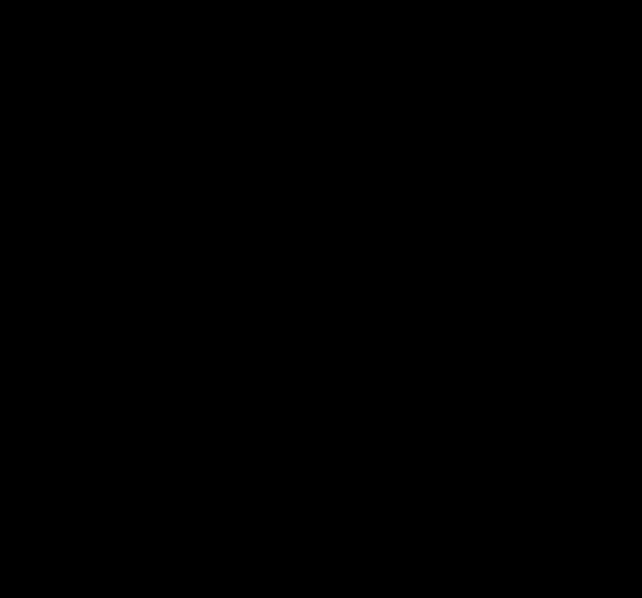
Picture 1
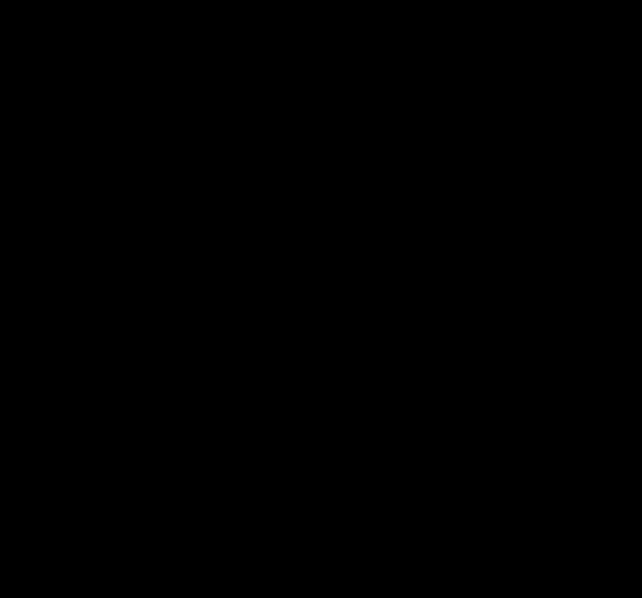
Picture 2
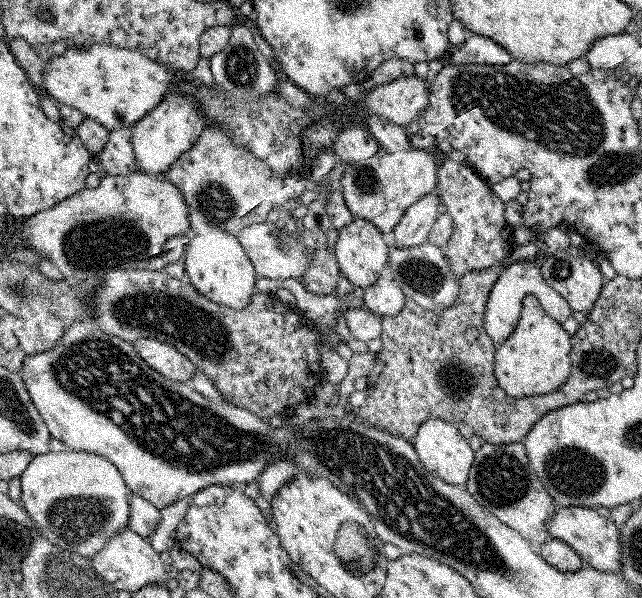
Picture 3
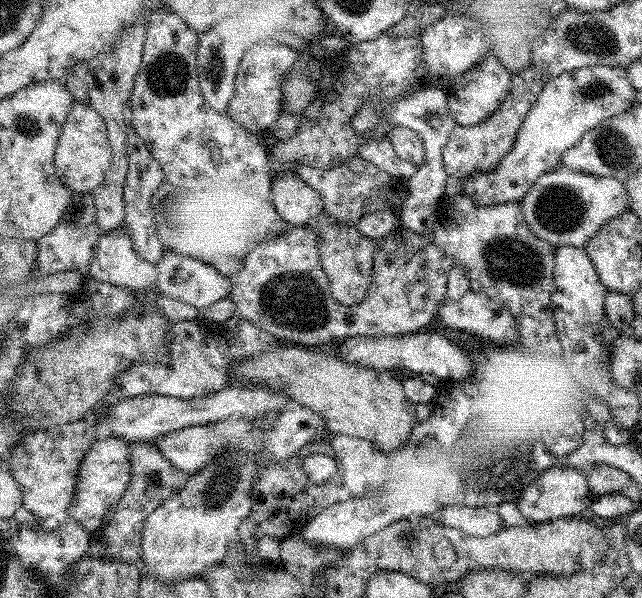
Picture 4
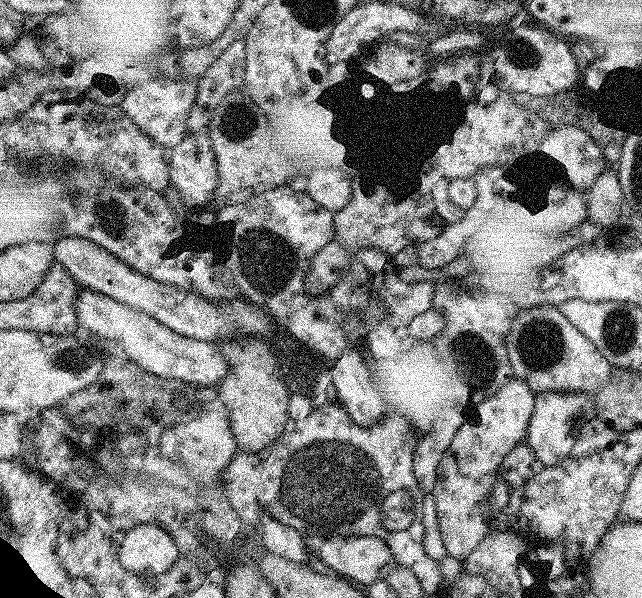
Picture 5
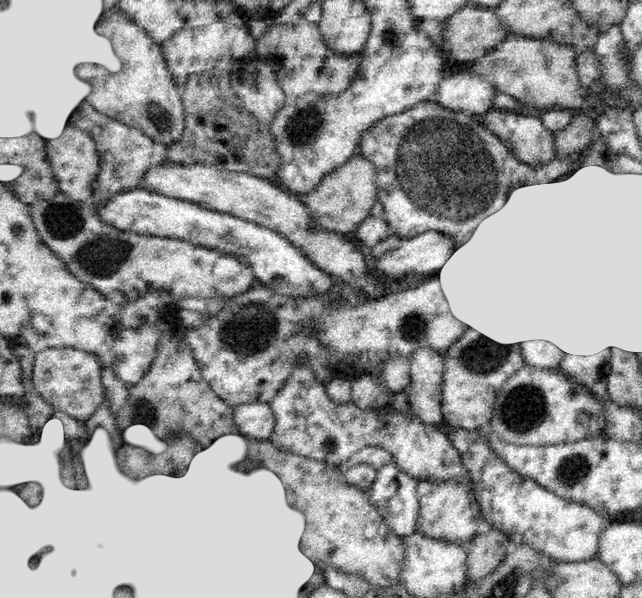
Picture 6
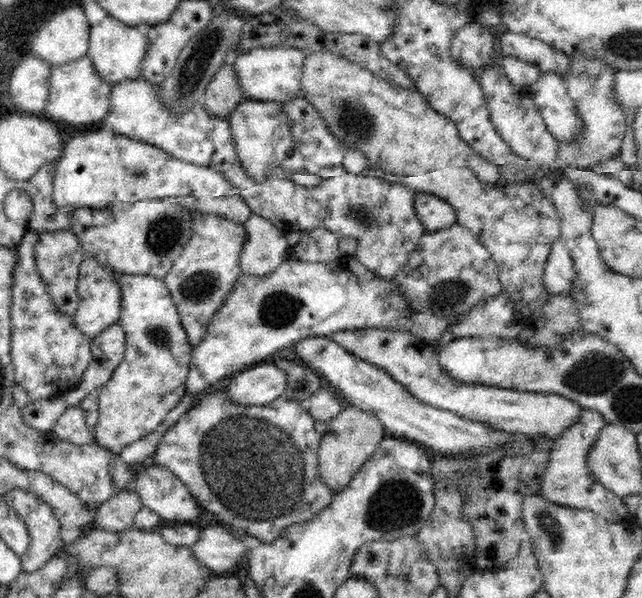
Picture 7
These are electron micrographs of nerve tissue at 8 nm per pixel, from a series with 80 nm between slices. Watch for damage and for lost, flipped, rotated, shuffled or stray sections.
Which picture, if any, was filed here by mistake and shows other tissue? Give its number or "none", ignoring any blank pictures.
3

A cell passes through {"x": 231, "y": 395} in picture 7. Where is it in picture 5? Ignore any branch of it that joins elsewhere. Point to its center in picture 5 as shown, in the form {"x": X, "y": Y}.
{"x": 347, "y": 370}

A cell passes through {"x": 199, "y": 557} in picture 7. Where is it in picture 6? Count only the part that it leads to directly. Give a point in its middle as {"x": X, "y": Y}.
{"x": 465, "y": 91}

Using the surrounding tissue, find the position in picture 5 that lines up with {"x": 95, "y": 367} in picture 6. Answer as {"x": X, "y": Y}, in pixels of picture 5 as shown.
{"x": 172, "y": 127}

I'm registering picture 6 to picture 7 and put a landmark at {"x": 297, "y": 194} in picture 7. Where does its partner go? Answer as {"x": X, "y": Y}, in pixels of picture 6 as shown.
{"x": 390, "y": 442}

